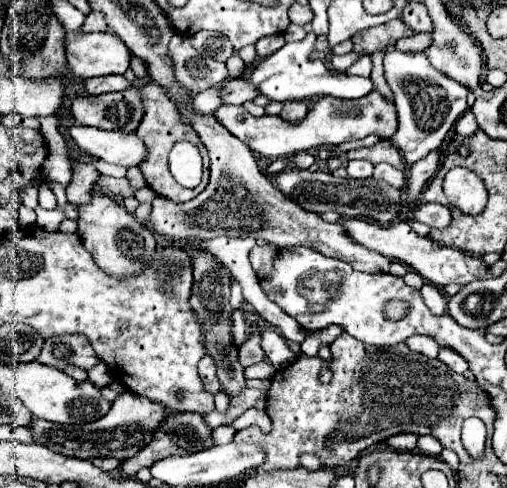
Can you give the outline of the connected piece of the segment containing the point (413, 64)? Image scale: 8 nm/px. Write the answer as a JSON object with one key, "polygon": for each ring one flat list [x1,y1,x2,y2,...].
{"polygon":[[389,49,383,57,383,67,385,79,395,95,395,107,399,117,399,127,391,141,401,149,403,161,407,165,413,165,441,147,453,123,467,107,467,89,457,81,443,77,443,73,431,69,425,53,401,53]]}

